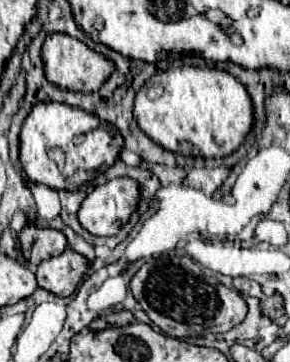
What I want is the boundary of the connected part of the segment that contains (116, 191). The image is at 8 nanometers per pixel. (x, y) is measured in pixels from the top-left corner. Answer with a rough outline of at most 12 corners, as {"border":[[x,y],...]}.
{"border":[[140,185],[96,187],[78,219],[92,235],[118,235],[138,209]]}

